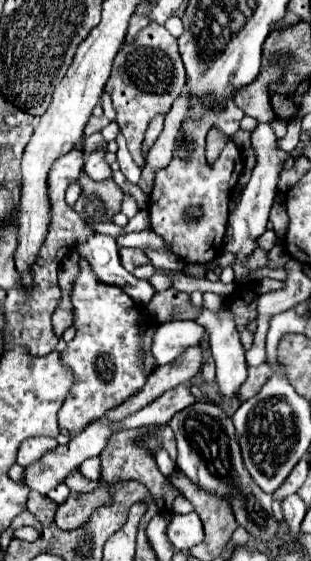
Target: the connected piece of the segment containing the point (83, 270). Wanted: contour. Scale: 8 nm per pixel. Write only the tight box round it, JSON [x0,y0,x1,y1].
[59,260,157,434]

